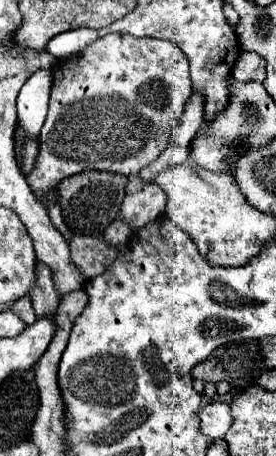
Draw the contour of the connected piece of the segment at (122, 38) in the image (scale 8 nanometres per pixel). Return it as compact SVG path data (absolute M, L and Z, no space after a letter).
M108 33L86 45L78 55L56 59L52 65L48 117L40 131L40 155L34 171L28 175L28 185L36 197L44 201L44 195L50 189L54 189L62 179L80 171L98 169L134 175L142 167L156 161L156 157L168 147L172 127L180 123L184 103L192 95L190 85L192 81L188 75L186 55L178 45L164 39Z

